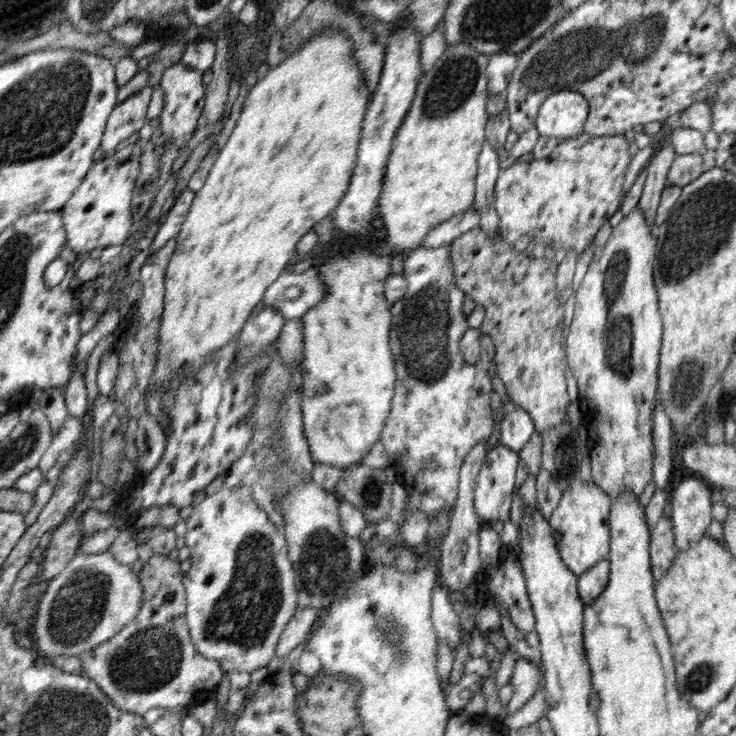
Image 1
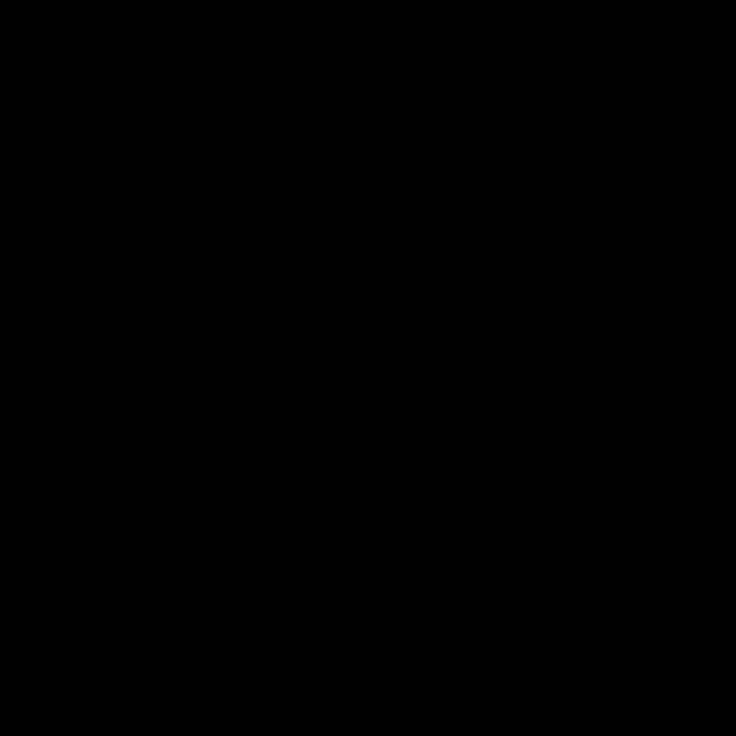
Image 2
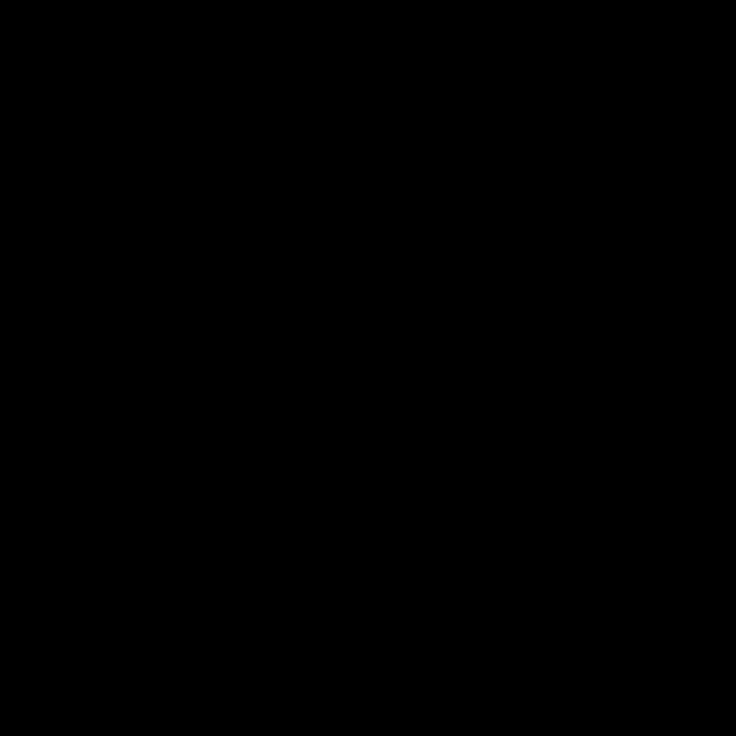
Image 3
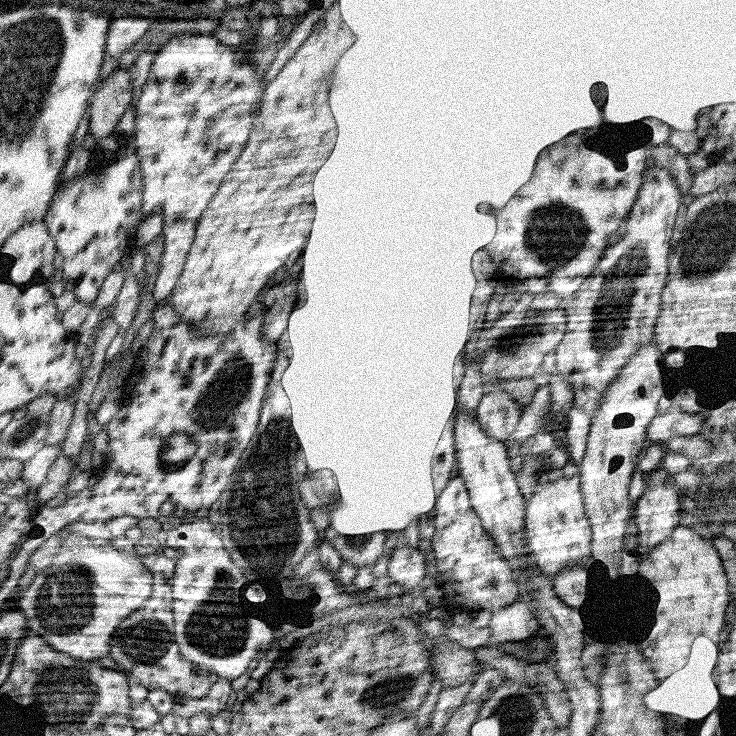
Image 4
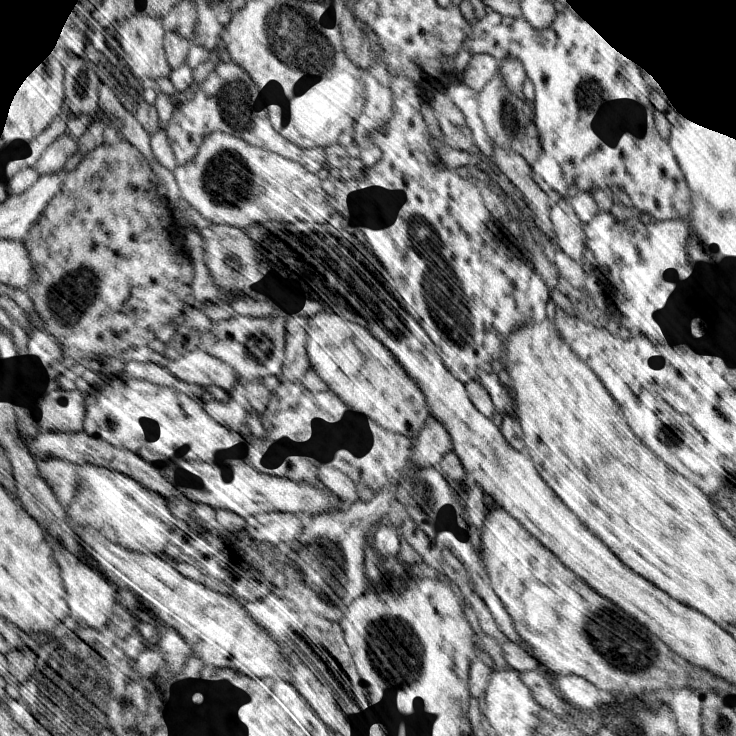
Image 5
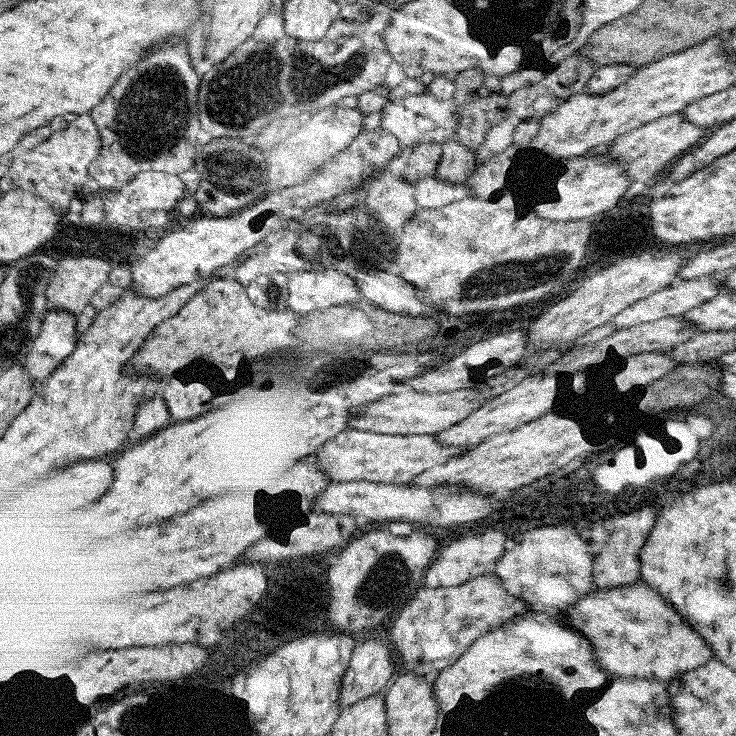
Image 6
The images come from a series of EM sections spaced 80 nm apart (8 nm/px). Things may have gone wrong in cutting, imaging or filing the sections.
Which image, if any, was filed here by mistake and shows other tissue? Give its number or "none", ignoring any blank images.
6

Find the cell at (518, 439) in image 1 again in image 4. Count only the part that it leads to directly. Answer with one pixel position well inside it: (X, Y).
(498, 415)

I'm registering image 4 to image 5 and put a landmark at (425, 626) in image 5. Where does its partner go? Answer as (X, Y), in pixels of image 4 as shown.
(512, 222)

